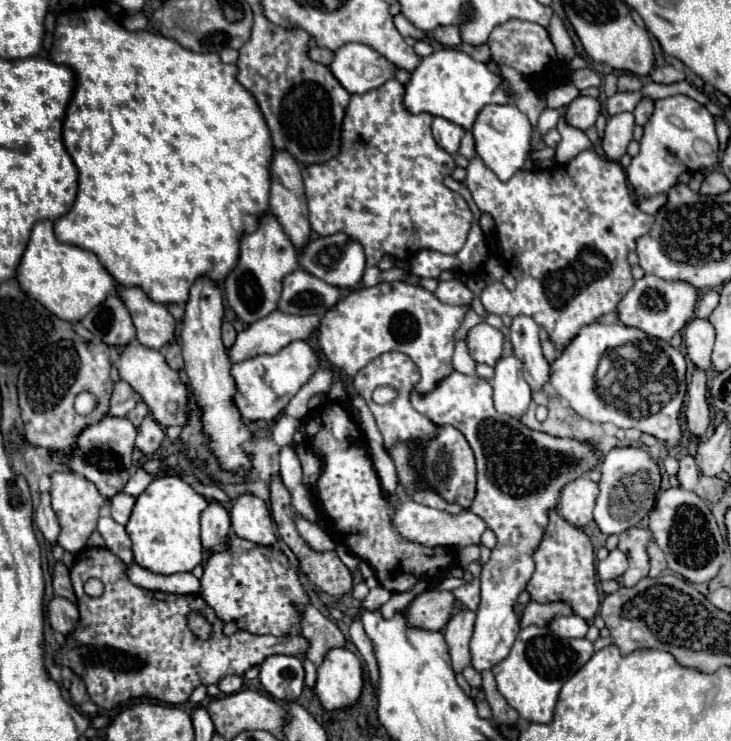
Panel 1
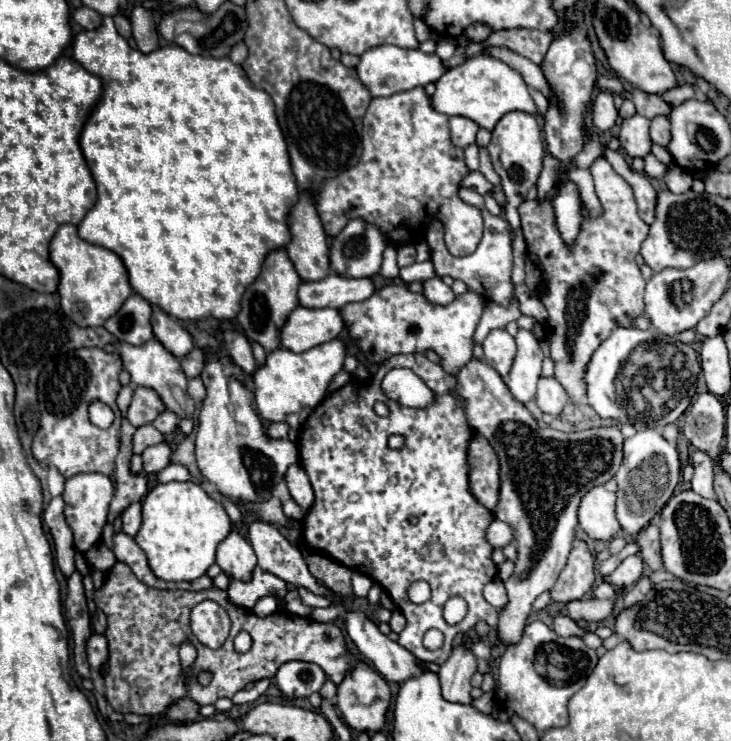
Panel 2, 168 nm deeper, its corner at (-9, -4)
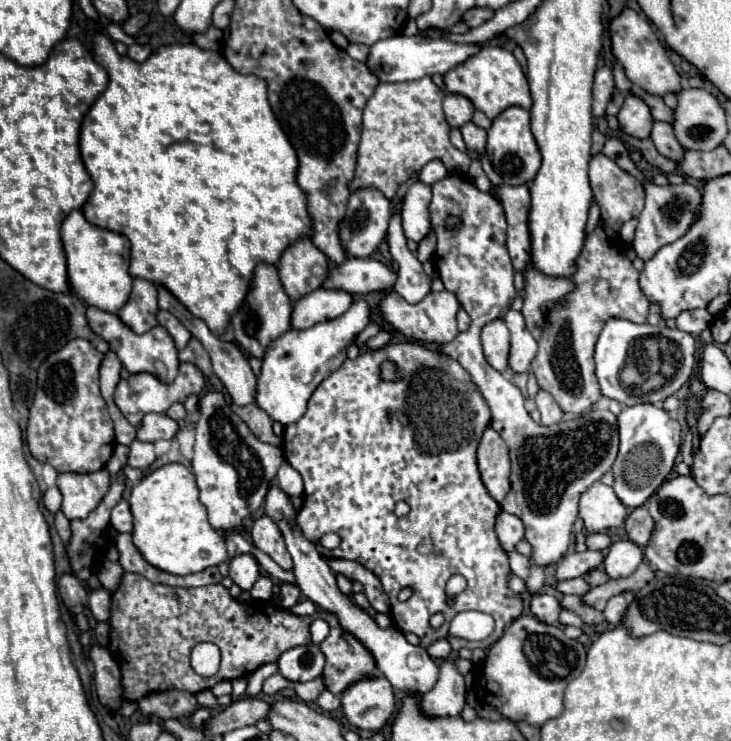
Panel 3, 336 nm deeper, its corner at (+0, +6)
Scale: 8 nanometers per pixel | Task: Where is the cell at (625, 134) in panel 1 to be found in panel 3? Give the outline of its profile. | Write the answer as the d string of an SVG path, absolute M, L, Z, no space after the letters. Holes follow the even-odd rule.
M635 92L627 94L627 98L617 114L617 120L619 120L621 130L633 138L649 138L651 128L653 128L653 118L651 118L649 106Z

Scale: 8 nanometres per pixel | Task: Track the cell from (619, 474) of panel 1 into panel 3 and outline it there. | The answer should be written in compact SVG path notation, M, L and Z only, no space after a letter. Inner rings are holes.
M633 404L621 410L619 418L619 456L613 464L615 494L627 508L639 508L663 484L673 470L681 446L681 426L667 410L655 404Z

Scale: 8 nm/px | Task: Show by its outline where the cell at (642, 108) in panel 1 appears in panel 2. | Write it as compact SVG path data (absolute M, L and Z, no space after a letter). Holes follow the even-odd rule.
M654 116L650 120L650 138L652 142L666 146L670 140L670 122L666 116Z

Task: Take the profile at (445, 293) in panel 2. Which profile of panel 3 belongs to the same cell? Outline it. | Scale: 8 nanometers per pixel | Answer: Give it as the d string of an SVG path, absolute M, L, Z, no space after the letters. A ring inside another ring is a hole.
M401 202L395 206L395 212L393 212L391 220L389 220L389 230L387 230L389 254L399 264L399 272L397 272L399 278L397 278L395 286L393 286L393 290L399 296L403 296L409 304L417 304L429 294L431 276L425 274L421 262L409 252L399 212L401 212Z

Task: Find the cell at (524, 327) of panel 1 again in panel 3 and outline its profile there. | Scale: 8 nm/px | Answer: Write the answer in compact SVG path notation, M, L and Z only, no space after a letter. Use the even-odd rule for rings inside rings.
M539 392L537 398L535 398L535 402L537 402L537 408L541 412L541 424L543 426L553 426L553 424L559 424L563 420L563 412L559 410L559 406L551 398L551 394Z

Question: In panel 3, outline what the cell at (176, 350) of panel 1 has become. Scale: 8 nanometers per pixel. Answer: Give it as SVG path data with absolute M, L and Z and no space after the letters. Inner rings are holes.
M191 338L191 342L187 344L187 348L179 352L179 360L181 360L181 362L191 362L191 364L199 366L207 378L213 376L211 358L209 358L207 350L201 346L201 342L199 342L197 338Z

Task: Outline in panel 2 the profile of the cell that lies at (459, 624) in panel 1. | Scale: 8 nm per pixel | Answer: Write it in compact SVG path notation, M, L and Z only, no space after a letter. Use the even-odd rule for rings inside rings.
M460 644L450 652L450 658L440 666L442 696L448 702L470 704L470 678L478 670L478 658L472 654L468 644Z

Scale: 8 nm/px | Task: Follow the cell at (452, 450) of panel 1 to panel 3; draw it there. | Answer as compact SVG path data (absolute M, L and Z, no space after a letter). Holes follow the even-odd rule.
M487 428L483 432L477 458L479 458L479 472L483 484L487 486L489 494L497 502L501 502L511 490L511 482L509 482L511 458L509 458L509 448L505 440L499 436L499 432L495 432L493 428ZM503 482L505 482L505 490L503 490Z

